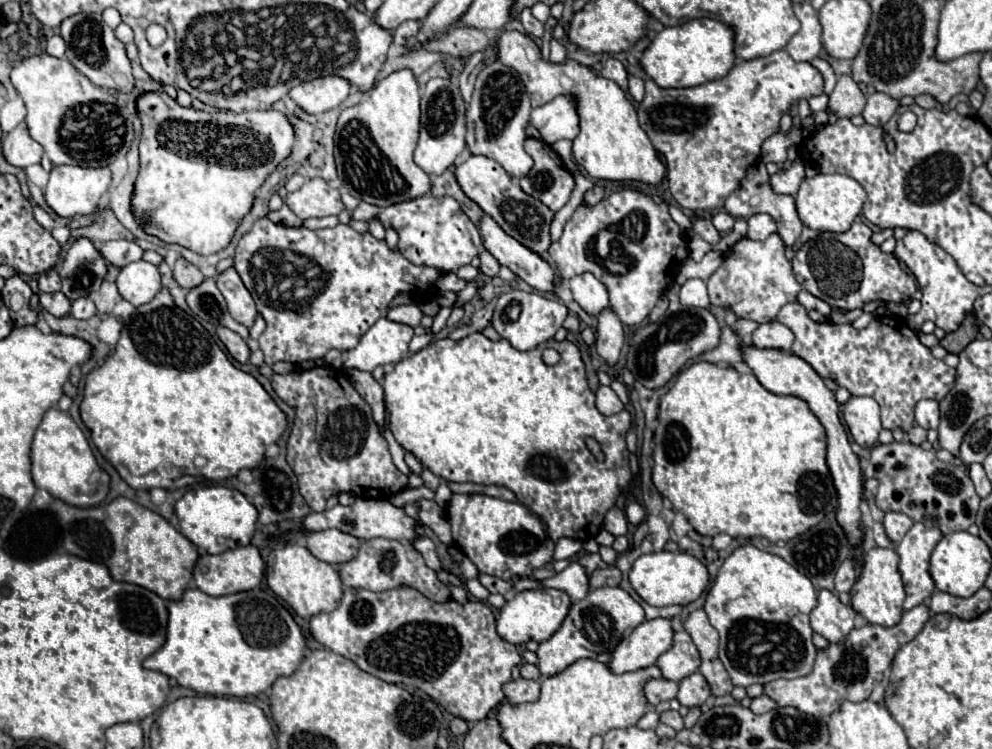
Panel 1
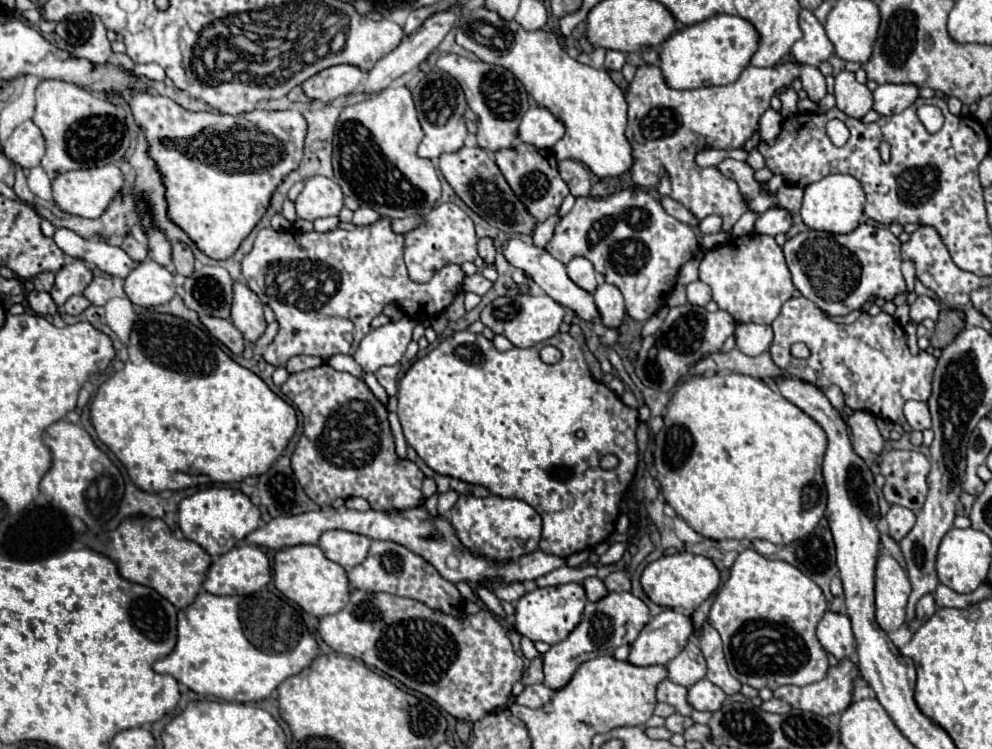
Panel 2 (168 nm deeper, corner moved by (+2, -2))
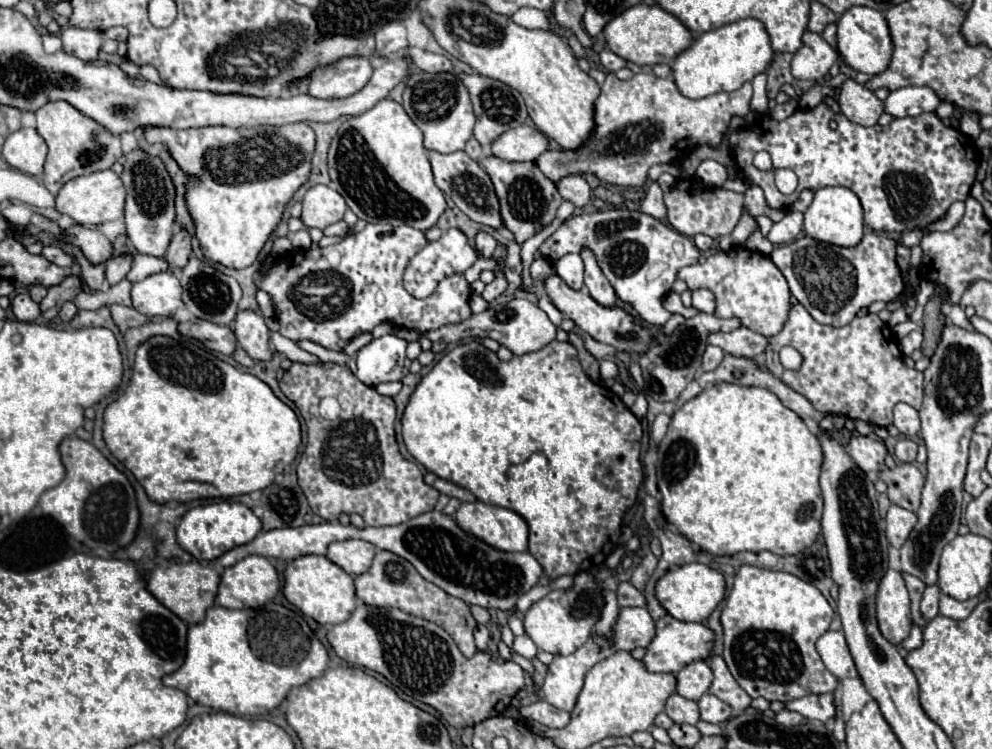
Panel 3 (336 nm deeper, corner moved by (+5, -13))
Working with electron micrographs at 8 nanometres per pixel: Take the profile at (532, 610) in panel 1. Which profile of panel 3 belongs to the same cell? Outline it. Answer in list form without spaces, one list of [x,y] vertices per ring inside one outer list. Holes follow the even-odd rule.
[[[580,572],[574,578],[574,584],[566,590],[552,590],[542,600],[532,604],[532,608],[524,616],[526,634],[534,640],[534,644],[552,654],[572,654],[578,646],[590,638],[594,624],[598,622],[598,614],[602,612],[602,590],[604,586],[596,582],[590,572]]]

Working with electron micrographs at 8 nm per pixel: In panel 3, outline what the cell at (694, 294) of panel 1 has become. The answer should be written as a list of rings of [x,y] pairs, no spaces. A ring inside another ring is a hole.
[[[706,288],[694,290],[694,292],[692,292],[692,306],[694,306],[696,310],[700,310],[700,312],[712,314],[712,312],[714,312],[714,306],[716,306],[714,294],[710,294],[710,290],[706,290]]]

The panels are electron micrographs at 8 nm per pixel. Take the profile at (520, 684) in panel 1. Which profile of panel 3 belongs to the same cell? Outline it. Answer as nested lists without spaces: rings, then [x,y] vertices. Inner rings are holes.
[[[538,700],[538,702],[530,704],[530,706],[520,708],[520,714],[526,720],[540,722],[540,724],[544,724],[548,728],[562,728],[562,726],[566,726],[570,722],[570,714],[568,712],[562,712],[562,710],[554,708],[546,700]]]

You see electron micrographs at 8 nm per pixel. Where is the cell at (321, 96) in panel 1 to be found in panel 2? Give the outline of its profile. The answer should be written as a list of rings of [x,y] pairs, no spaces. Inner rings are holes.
[[[335,65],[329,67],[311,79],[307,79],[301,87],[303,93],[321,105],[329,105],[339,97],[345,97],[353,93],[363,77],[363,71],[353,65]]]

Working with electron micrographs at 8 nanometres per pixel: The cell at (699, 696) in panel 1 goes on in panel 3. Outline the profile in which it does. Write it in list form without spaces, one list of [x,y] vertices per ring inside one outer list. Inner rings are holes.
[[[704,694],[698,700],[698,706],[700,706],[702,720],[712,722],[712,724],[722,724],[722,722],[726,722],[732,716],[732,708],[726,702],[722,706],[722,700],[716,698],[714,694]]]

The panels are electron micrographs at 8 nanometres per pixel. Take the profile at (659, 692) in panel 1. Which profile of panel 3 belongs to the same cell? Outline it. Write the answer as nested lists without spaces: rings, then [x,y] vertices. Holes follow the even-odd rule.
[[[672,694],[666,702],[666,710],[664,710],[676,724],[696,724],[700,720],[700,712],[698,712],[698,704],[692,700],[682,698],[680,694]]]

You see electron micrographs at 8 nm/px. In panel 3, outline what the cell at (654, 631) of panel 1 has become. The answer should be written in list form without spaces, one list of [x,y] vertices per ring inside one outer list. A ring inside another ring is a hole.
[[[666,614],[656,622],[656,636],[650,642],[650,646],[646,648],[648,652],[644,656],[644,664],[650,672],[678,674],[682,666],[688,666],[690,662],[696,662],[696,660],[706,660],[712,652],[712,646],[714,646],[714,632],[706,624],[680,622],[672,618],[670,614]]]

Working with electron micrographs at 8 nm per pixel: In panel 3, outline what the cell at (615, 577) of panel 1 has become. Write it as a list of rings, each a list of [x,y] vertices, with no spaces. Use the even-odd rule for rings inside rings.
[[[622,582],[618,586],[618,604],[624,606],[646,606],[646,598],[640,590],[636,590],[630,582]]]

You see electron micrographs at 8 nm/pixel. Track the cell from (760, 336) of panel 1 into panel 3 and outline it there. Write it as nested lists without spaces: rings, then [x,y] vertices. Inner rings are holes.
[[[738,328],[734,332],[714,332],[708,338],[708,344],[720,346],[724,352],[732,356],[744,356],[744,358],[756,358],[764,352],[768,338],[762,334],[756,334],[748,328]]]

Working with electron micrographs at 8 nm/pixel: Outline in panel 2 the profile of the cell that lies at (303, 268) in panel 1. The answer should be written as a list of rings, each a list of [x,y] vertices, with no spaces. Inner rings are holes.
[[[381,219],[373,225],[355,227],[353,231],[335,229],[327,233],[301,233],[301,231],[275,231],[271,227],[261,229],[255,237],[253,249],[245,255],[241,263],[241,273],[245,277],[247,287],[261,299],[275,313],[275,321],[279,323],[279,331],[275,339],[263,351],[263,359],[273,367],[285,367],[287,361],[295,355],[315,355],[315,357],[329,357],[329,355],[353,355],[359,347],[361,339],[371,331],[371,321],[381,315],[383,307],[395,303],[415,321],[427,321],[443,313],[453,297],[459,291],[461,279],[465,273],[459,265],[447,265],[445,269],[437,271],[431,281],[415,283],[409,279],[407,267],[403,263],[403,235],[391,231],[389,219]]]

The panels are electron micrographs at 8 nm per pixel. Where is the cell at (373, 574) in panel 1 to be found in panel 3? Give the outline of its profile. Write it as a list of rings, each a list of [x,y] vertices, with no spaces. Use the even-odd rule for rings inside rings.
[[[378,550],[370,570],[356,576],[354,580],[356,580],[356,596],[364,604],[378,606],[378,608],[400,608],[408,614],[426,618],[426,620],[442,626],[454,638],[454,642],[458,644],[460,652],[466,658],[472,658],[476,654],[476,644],[474,644],[474,636],[472,636],[472,632],[476,628],[476,620],[470,612],[470,606],[466,602],[462,602],[460,598],[446,594],[442,588],[434,586],[432,582],[424,580],[408,560],[396,556],[388,550]]]

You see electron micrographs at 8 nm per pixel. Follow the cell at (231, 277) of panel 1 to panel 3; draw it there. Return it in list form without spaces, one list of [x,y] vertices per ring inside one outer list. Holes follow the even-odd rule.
[[[244,310],[236,316],[236,340],[246,350],[252,360],[270,360],[274,352],[270,350],[270,330],[258,312]]]

